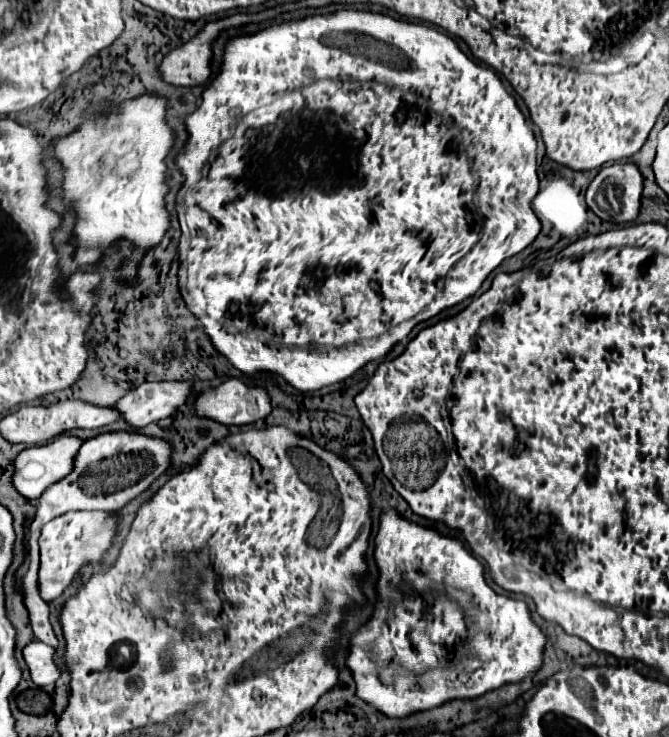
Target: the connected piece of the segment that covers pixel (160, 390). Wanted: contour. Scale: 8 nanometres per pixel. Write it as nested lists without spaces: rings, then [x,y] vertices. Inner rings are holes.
[[[145,382],[139,388],[127,392],[113,404],[119,416],[135,430],[145,428],[151,422],[159,422],[175,414],[191,394],[189,382]]]

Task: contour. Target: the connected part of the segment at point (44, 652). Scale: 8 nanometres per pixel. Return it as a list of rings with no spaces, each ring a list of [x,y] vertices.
[[[33,640],[23,648],[23,658],[27,662],[31,680],[37,686],[53,684],[59,678],[59,670],[53,664],[53,652],[55,650],[51,646],[47,646],[47,644],[39,642],[39,640]]]

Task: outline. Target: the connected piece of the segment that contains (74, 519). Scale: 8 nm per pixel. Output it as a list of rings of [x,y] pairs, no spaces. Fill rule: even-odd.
[[[103,510],[95,512],[67,512],[47,524],[43,524],[39,536],[39,594],[45,602],[51,602],[63,594],[63,590],[71,584],[73,574],[83,566],[83,562],[101,562],[103,554],[111,546],[111,538],[115,536],[117,524],[115,516]]]

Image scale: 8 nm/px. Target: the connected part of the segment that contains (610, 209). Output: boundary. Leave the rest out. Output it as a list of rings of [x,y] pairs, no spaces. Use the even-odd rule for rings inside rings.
[[[613,164],[603,168],[595,180],[589,184],[585,192],[585,202],[591,212],[595,212],[601,220],[613,222],[613,224],[625,224],[633,222],[639,214],[639,200],[643,192],[643,176],[639,174],[635,164]]]

